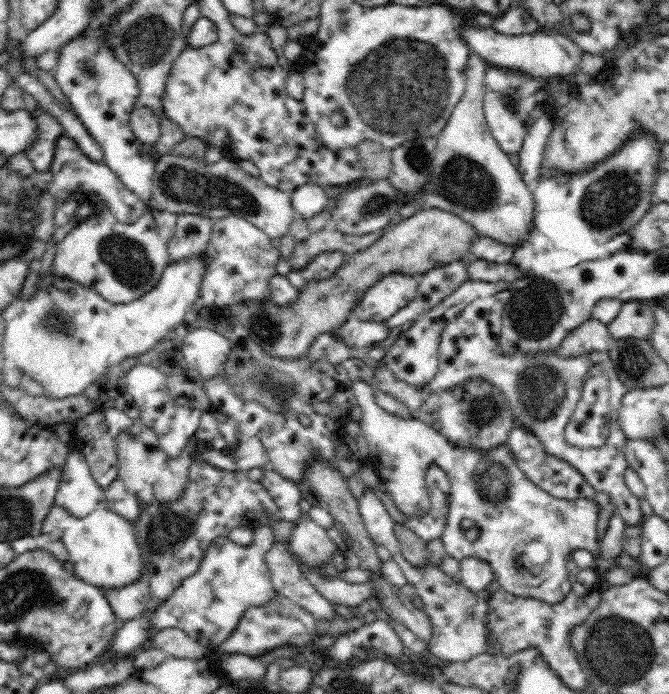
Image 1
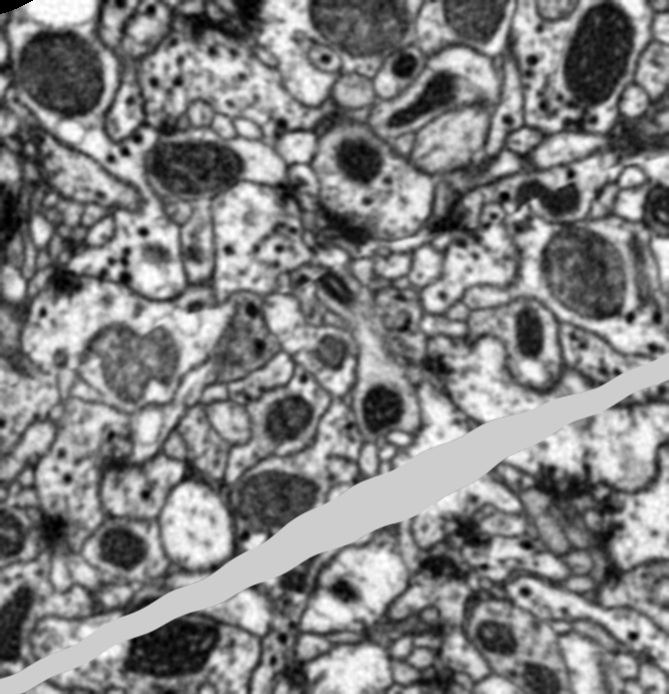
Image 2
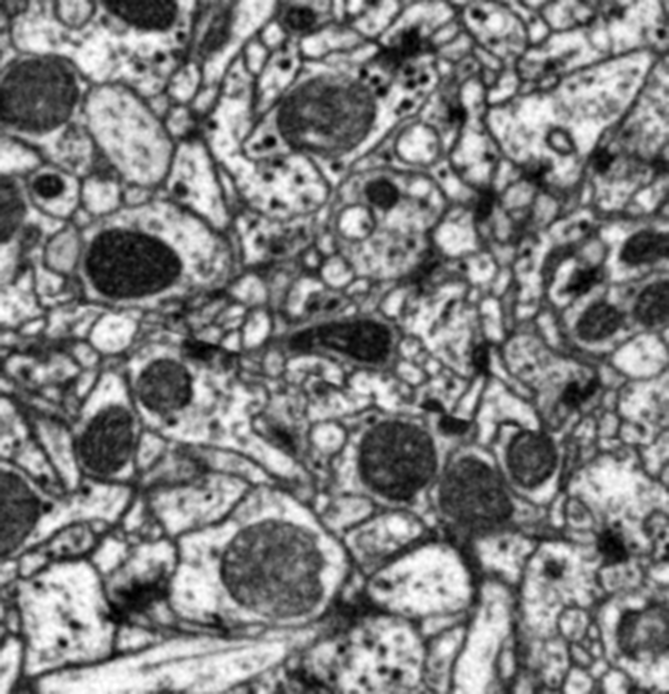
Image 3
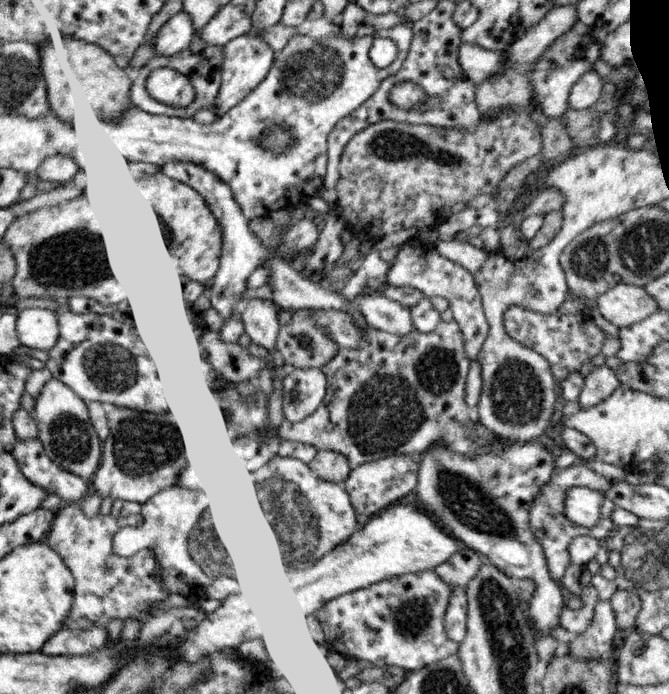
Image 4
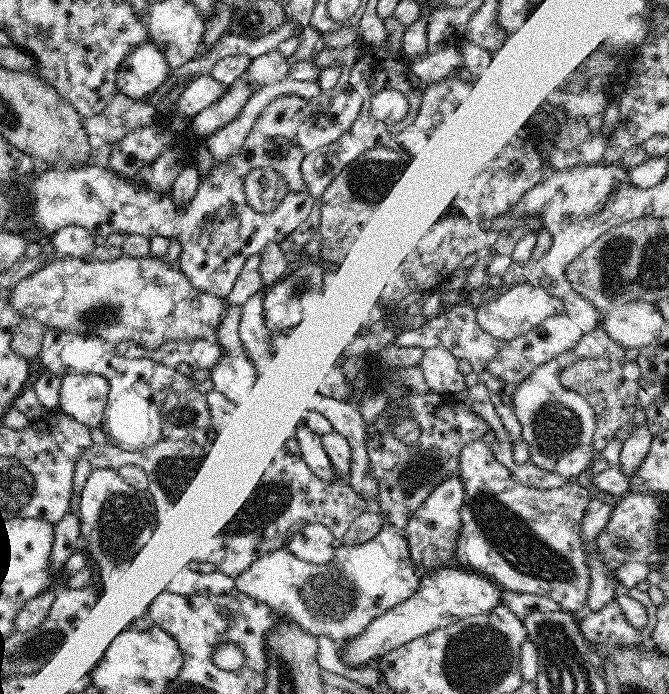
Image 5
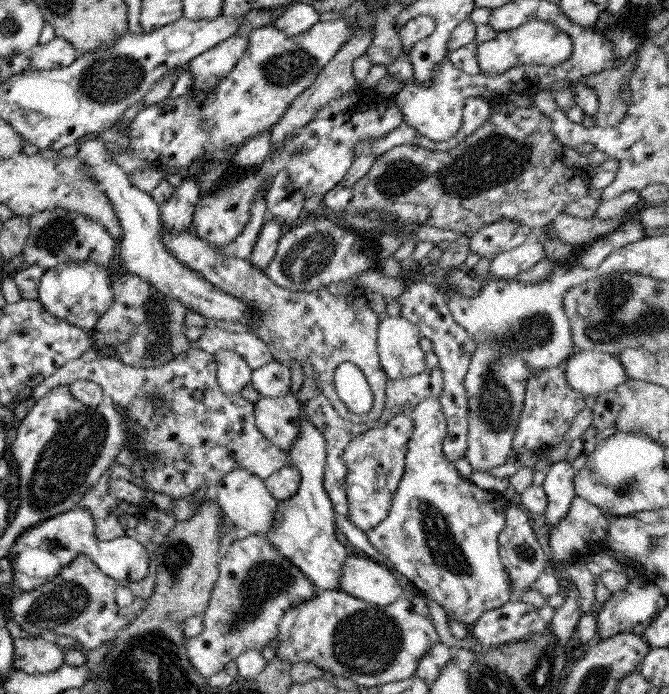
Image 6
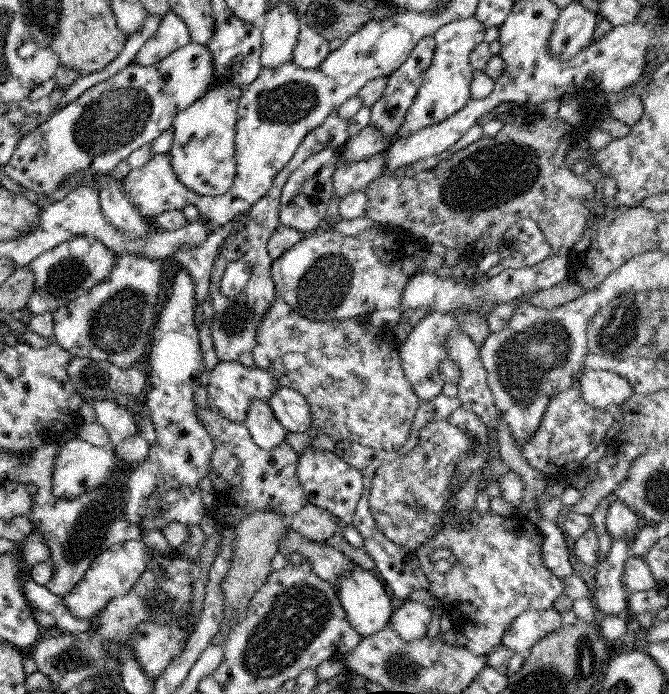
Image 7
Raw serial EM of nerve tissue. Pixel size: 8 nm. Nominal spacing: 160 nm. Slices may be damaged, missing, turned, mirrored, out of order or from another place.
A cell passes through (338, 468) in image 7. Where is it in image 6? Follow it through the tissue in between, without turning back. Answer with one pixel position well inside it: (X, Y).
(277, 419)

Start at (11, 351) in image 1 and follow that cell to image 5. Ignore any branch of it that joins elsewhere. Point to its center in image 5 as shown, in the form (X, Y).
(358, 584)

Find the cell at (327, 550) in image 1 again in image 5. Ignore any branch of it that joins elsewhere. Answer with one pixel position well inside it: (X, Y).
(500, 366)

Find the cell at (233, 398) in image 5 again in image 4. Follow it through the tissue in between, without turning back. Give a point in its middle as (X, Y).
(242, 253)

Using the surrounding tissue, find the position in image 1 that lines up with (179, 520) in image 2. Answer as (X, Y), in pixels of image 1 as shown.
(56, 522)

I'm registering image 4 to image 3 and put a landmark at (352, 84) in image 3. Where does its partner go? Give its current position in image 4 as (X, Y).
(338, 41)

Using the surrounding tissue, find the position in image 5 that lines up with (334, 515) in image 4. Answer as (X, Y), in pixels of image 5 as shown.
(385, 574)

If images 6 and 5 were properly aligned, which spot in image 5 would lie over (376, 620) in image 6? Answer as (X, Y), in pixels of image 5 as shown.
(480, 636)

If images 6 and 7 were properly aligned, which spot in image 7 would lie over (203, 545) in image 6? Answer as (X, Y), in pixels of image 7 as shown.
(233, 581)

